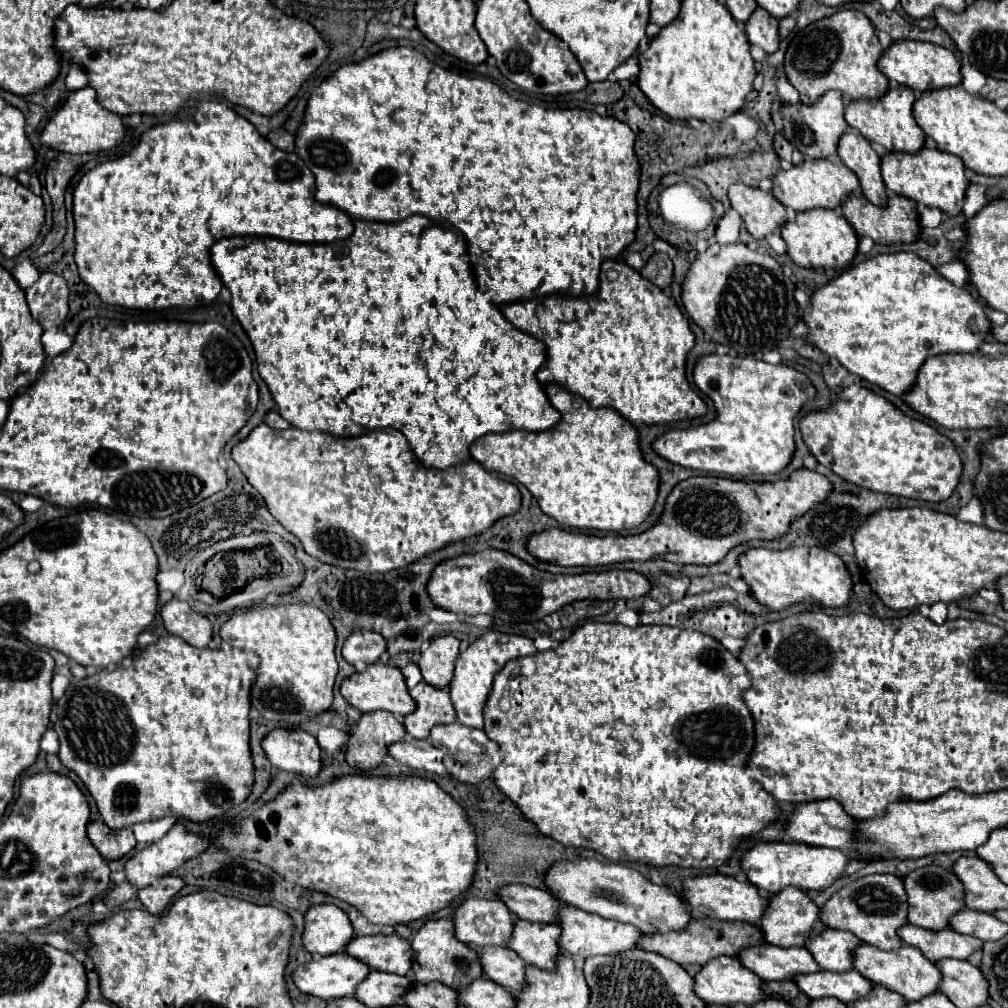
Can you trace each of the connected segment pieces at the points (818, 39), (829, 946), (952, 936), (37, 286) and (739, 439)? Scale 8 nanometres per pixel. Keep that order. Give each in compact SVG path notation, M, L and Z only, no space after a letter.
M841 10L793 36L785 54L785 74L799 90L803 104L817 102L829 90L839 90L851 100L879 100L889 92L889 80L877 68L883 50L871 20L863 12Z
M827 928L819 938L811 938L807 950L813 952L813 958L819 962L821 970L831 972L849 972L853 970L855 950L861 946L861 940L847 930Z
M907 924L903 930L899 930L899 936L905 938L905 944L919 948L935 964L947 958L967 960L973 952L983 950L983 942L979 938L959 934L951 928L933 932Z
M43 272L39 280L25 290L31 316L47 330L61 326L69 314L67 284L53 272Z
M709 354L697 360L693 380L711 396L717 418L687 430L669 430L653 442L655 452L685 468L729 474L735 478L771 476L783 472L795 454L795 416L803 404L815 400L813 382L785 364L767 364L755 358L731 358Z

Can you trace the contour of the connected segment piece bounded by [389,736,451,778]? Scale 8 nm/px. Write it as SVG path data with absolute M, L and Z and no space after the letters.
M409 736L403 742L395 742L395 746L391 746L389 750L389 756L393 756L397 762L409 768L417 768L429 774L451 778L451 772L443 762L443 752L431 746L431 742L427 740L417 740Z

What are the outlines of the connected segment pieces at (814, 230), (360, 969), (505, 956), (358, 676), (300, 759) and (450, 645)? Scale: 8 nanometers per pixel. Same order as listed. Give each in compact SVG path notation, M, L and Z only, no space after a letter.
M809 210L799 212L795 222L787 222L781 228L781 236L789 246L789 256L803 268L847 268L857 256L859 236L845 216L837 210Z
M339 952L299 966L293 974L293 980L301 992L331 1000L353 996L369 972L371 968L367 964L345 952Z
M475 948L479 950L479 958L483 962L485 976L491 978L493 982L501 984L513 994L519 994L527 986L527 962L519 954L515 954L509 948Z
M383 662L371 664L363 672L355 672L351 678L347 678L341 684L341 694L359 712L385 710L385 712L391 712L391 714L397 714L397 716L407 716L417 708L415 700L411 698L411 694L407 690L407 684L405 684L405 678L403 678L401 670L393 668L393 666L387 666Z
M301 730L269 732L263 740L263 750L275 768L301 774L305 780L315 780L323 768L317 740Z
M439 636L431 642L431 646L421 652L421 672L423 680L435 688L449 690L449 684L453 680L455 660L459 658L459 640L455 636Z

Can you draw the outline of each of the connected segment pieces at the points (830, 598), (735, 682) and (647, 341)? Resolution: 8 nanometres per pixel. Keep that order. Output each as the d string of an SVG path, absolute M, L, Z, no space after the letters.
M751 548L739 558L739 566L741 578L749 584L753 598L771 610L785 610L799 602L817 604L825 608L843 608L847 606L853 594L853 580L845 562L823 548Z
M587 622L573 636L561 642L559 648L537 652L531 658L507 662L495 676L493 690L485 710L485 734L495 740L503 750L503 762L493 772L497 786L523 810L523 814L539 826L545 836L555 838L563 846L591 848L613 862L641 862L651 866L685 866L685 868L719 868L743 844L767 826L775 824L781 816L777 800L755 780L745 774L747 760L755 748L753 716L743 702L743 692L751 688L751 674L741 660L731 654L719 640L693 630L673 626L637 626L621 628L623 624Z
M609 260L603 262L603 270L601 270L601 288L599 294L595 298L559 298L555 294L551 294L551 298L533 298L531 302L513 302L511 306L499 306L503 310L503 316L519 330L523 330L525 334L535 336L537 340L541 340L547 348L547 362L545 366L537 372L537 380L541 384L549 384L555 382L559 386L563 386L565 390L579 394L587 400L587 404L591 408L613 408L617 410L623 418L627 418L633 424L673 424L673 422L681 422L681 420L693 420L693 418L701 418L707 414L707 402L691 388L687 374L685 374L685 362L687 362L687 352L695 346L695 336L691 332L689 320L683 314L683 310L677 306L677 302L667 296L659 286L655 286L653 282L645 280L637 270L633 270L631 266L627 266L623 260Z

